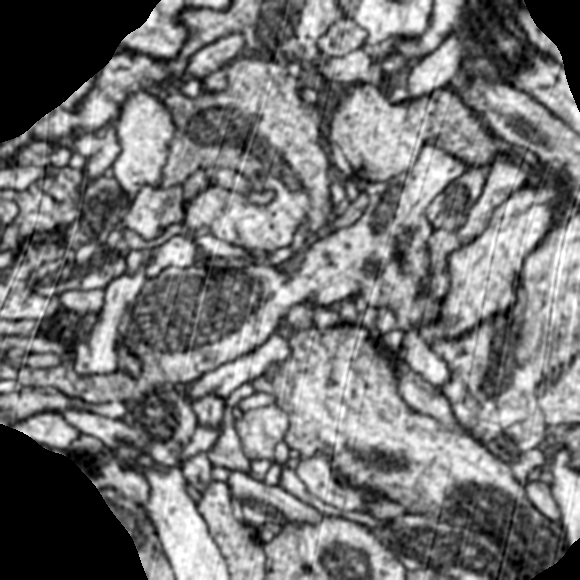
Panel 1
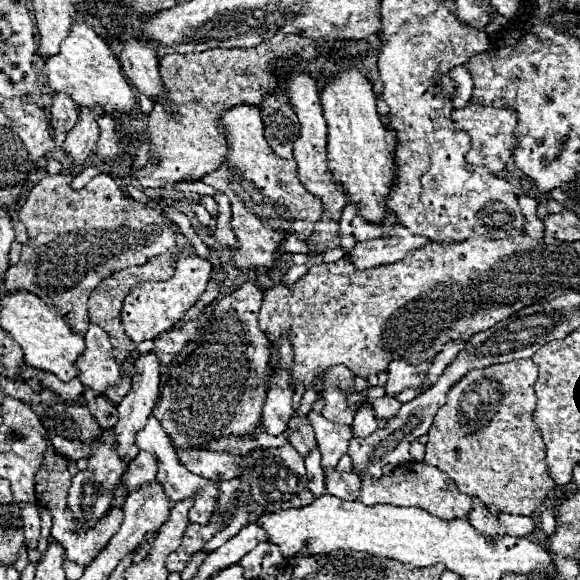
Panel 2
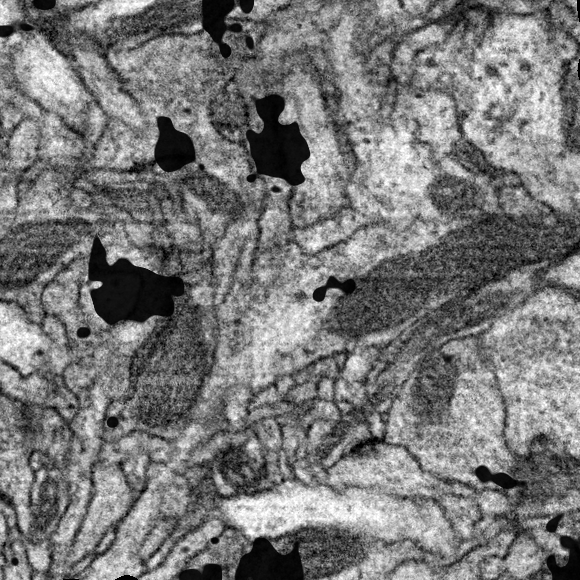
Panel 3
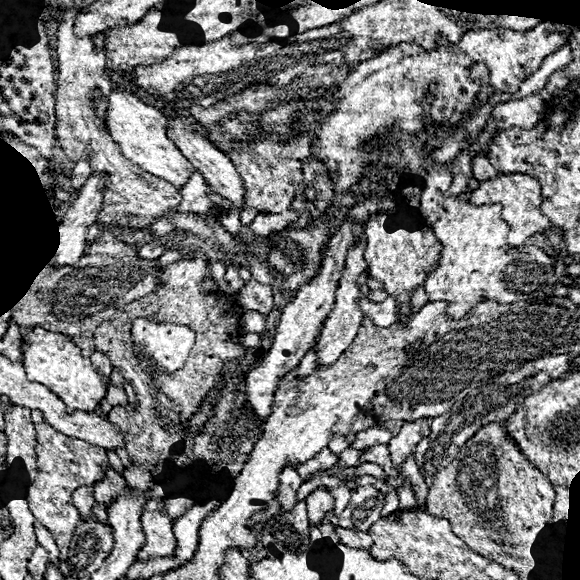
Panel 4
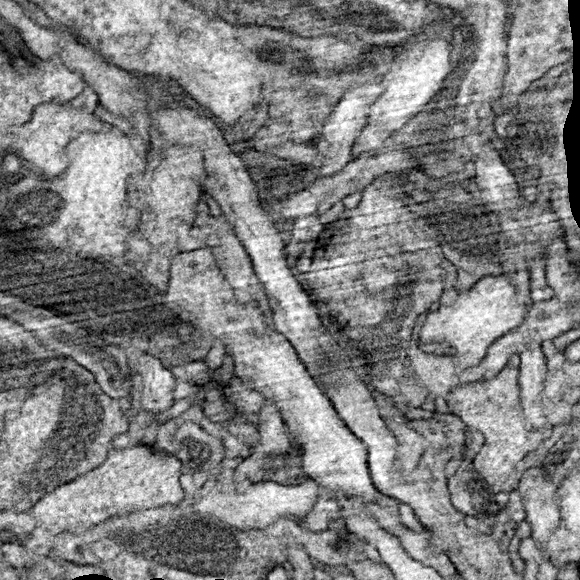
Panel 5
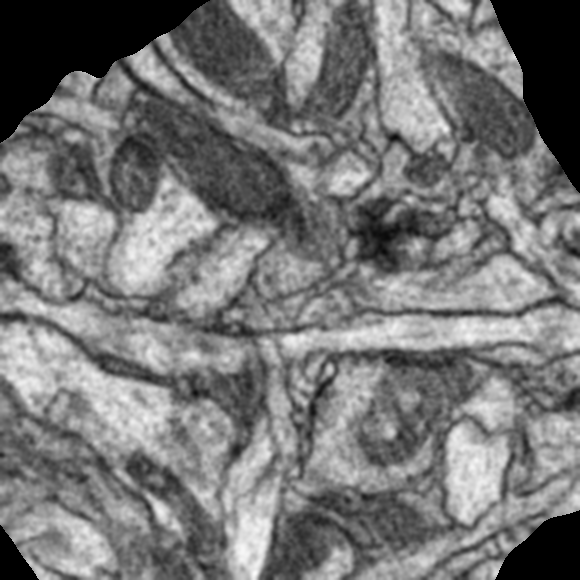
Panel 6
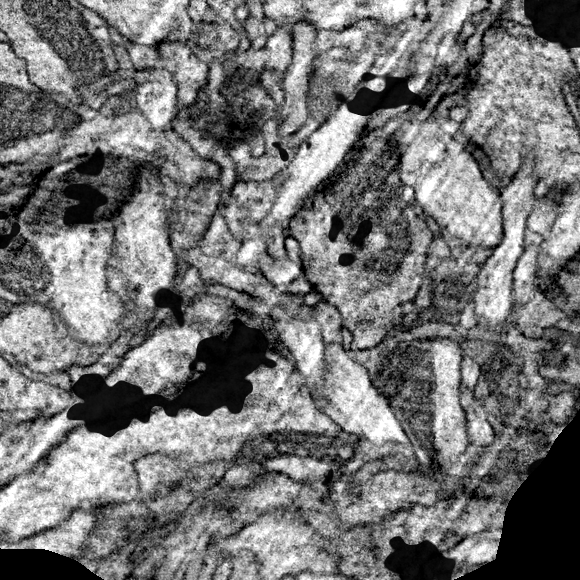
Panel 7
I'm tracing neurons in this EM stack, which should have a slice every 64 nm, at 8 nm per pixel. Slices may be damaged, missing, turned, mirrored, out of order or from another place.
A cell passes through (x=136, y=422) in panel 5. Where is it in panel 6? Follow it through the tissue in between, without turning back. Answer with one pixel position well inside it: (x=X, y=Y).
(x=371, y=119)

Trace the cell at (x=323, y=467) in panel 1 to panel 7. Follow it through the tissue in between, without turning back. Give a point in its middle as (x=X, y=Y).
(x=156, y=97)

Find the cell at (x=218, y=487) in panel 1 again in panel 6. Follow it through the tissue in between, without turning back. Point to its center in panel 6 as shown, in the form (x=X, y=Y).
(x=411, y=112)

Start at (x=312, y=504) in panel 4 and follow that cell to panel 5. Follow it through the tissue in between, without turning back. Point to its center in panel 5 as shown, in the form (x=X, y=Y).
(x=234, y=451)

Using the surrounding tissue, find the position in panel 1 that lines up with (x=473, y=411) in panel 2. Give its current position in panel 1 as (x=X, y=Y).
(x=326, y=560)

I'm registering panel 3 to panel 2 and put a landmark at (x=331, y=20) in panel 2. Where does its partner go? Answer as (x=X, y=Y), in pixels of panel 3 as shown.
(x=273, y=3)

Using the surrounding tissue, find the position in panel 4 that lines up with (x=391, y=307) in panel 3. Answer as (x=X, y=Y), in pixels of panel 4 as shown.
(x=446, y=377)

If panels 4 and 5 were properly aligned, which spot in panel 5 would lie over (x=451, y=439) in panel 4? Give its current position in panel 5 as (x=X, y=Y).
(x=104, y=371)

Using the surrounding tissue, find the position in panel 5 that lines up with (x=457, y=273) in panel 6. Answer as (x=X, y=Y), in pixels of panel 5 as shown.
(x=298, y=423)

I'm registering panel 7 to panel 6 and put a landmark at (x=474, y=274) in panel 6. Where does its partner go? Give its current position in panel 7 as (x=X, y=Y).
(x=314, y=73)

